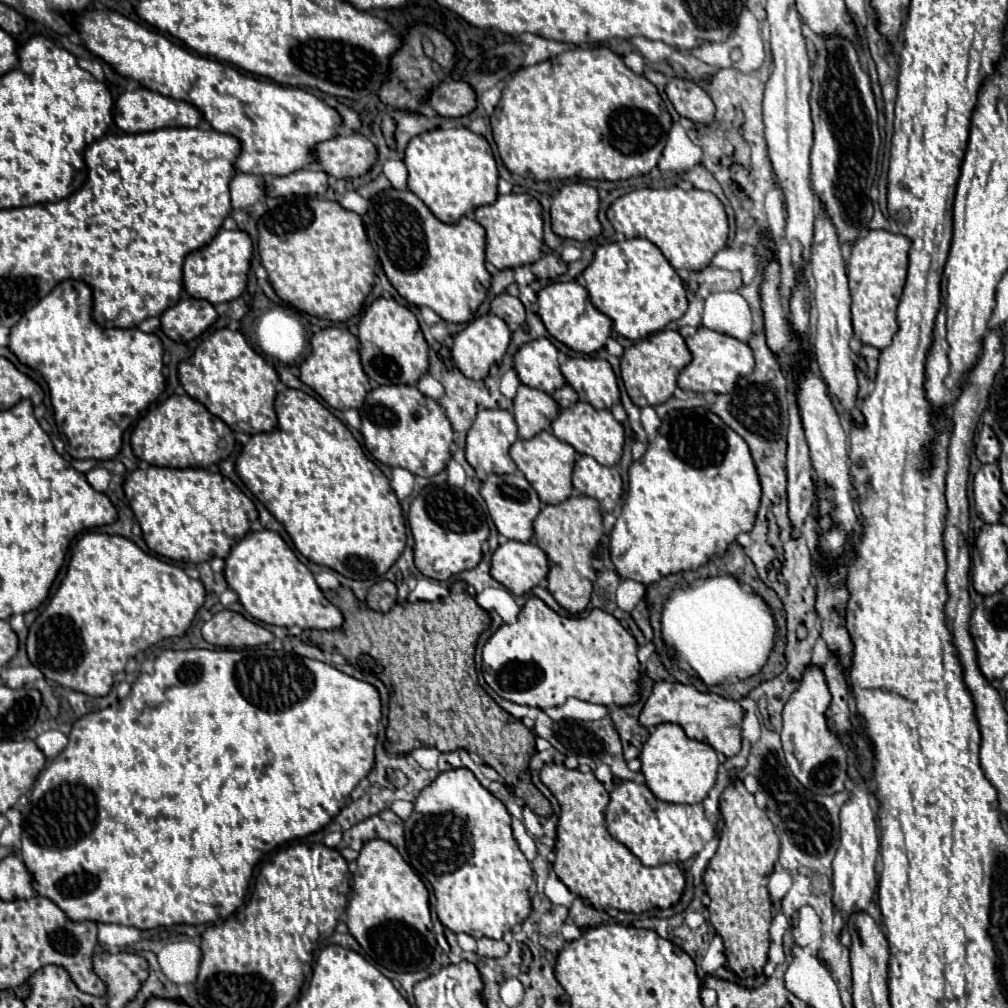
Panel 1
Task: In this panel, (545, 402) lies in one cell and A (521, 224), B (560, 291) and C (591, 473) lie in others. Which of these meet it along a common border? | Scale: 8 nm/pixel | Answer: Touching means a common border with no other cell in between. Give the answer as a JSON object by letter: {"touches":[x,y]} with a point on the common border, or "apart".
{"A":"apart","B":"apart","C":"apart"}

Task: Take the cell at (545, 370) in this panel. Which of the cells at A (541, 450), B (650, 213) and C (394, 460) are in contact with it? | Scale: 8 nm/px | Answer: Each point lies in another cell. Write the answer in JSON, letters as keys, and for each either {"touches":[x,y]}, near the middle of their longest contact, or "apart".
{"A":"apart","B":"apart","C":"apart"}

